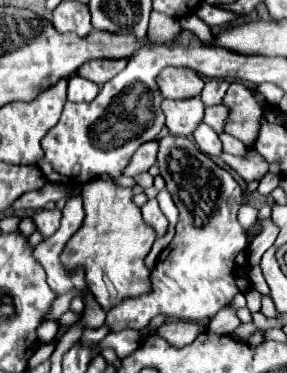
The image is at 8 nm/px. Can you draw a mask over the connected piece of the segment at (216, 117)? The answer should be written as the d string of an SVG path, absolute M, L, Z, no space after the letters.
M217 104L217 106L211 106L211 108L205 108L205 118L203 118L203 122L209 124L217 134L223 132L225 118L227 118L227 108L225 108L223 104Z

